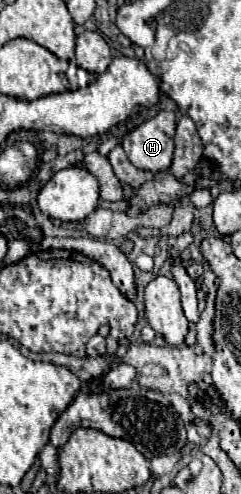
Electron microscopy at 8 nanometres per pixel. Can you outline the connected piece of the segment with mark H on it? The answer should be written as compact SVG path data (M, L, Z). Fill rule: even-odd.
M161 110L151 120L131 130L121 146L129 160L143 170L159 172L167 170L173 160L173 136L175 136L175 114Z

